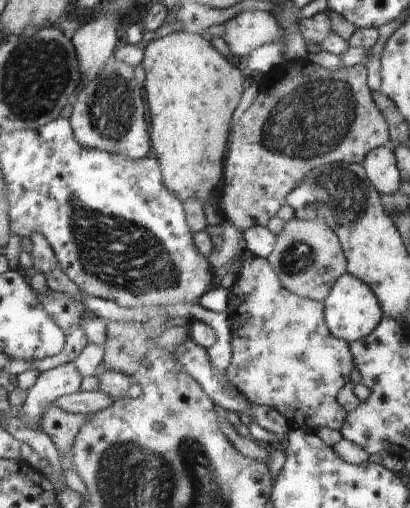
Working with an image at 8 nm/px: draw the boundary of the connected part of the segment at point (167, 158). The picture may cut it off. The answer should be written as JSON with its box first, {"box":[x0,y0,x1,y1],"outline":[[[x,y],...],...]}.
{"box":[142,31,243,202],"outline":[[[179,31],[149,42],[144,49],[142,63],[147,75],[144,81],[145,95],[149,97],[149,115],[153,121],[153,155],[163,169],[164,183],[181,201],[211,202],[215,185],[223,175],[223,153],[227,145],[229,123],[243,95],[243,75],[231,60],[227,61],[227,57],[213,49],[202,34]]]}

